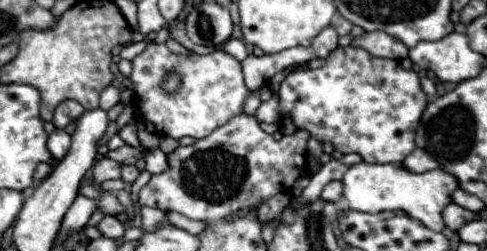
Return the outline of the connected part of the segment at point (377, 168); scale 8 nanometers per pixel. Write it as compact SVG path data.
M359 162L355 166L349 166L349 170L343 176L343 198L351 210L371 214L383 210L401 210L437 232L445 228L441 220L441 210L451 202L451 192L457 188L459 188L457 178L443 170L413 174L399 168L397 164Z

